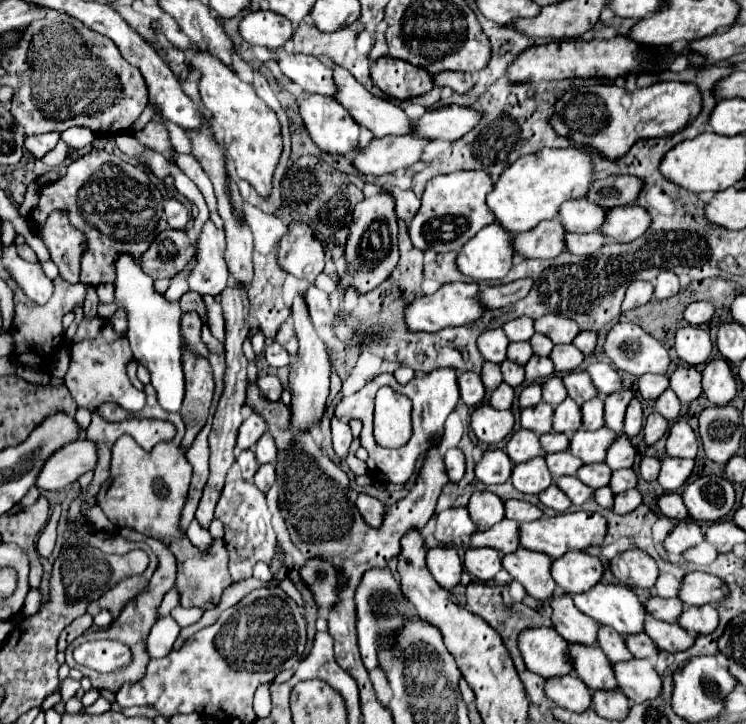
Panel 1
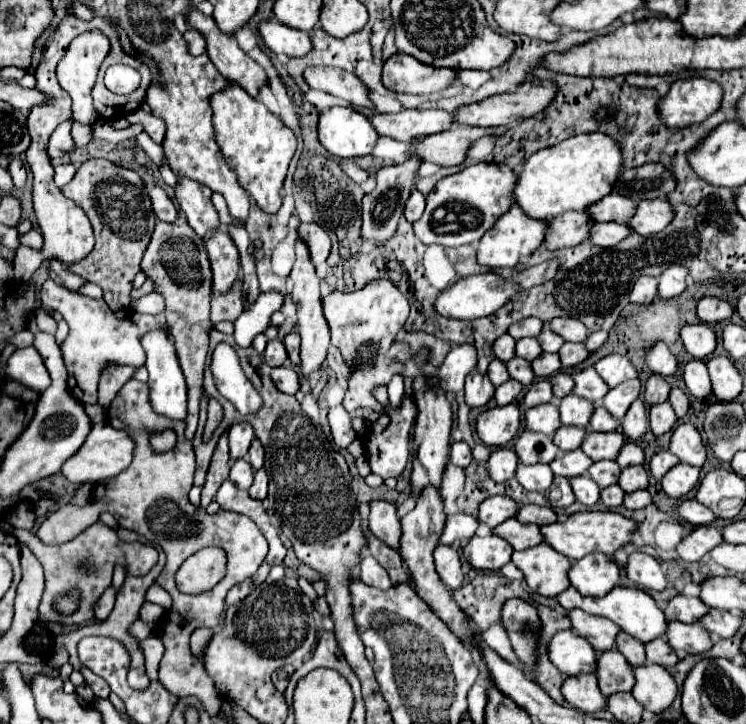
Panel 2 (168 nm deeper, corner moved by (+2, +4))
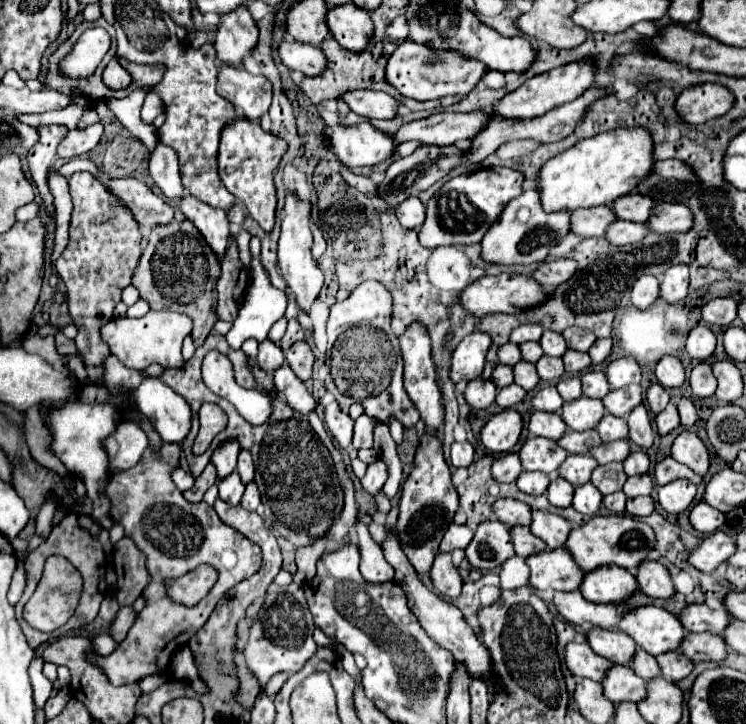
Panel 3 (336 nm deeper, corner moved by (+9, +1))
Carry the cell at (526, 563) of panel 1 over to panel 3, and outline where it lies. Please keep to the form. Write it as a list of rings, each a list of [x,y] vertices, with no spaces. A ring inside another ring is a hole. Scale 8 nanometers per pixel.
[[[564,547],[534,553],[526,557],[526,565],[530,567],[530,587],[534,589],[574,591],[584,577],[584,571],[574,565],[574,559]]]

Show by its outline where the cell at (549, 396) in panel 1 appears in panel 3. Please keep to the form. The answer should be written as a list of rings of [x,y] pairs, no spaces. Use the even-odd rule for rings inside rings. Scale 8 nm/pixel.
[[[578,375],[564,377],[564,379],[560,379],[560,381],[558,381],[556,389],[558,389],[558,393],[560,393],[560,397],[562,397],[564,401],[574,401],[574,399],[578,399],[578,397],[582,395],[580,377],[578,377]]]

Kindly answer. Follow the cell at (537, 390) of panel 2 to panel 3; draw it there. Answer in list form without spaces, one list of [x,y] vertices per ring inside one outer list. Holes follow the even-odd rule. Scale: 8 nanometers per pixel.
[[[542,387],[534,399],[532,399],[532,409],[538,409],[538,411],[560,411],[562,407],[562,397],[558,397],[558,391],[556,387]]]

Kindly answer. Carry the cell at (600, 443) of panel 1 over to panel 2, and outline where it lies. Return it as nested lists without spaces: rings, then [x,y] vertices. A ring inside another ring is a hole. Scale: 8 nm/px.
[[[591,432],[585,438],[581,450],[591,460],[615,460],[623,444],[625,438],[621,432]]]

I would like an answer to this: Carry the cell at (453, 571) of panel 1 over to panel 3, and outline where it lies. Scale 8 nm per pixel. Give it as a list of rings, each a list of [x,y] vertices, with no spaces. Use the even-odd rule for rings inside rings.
[[[438,553],[434,557],[430,579],[442,595],[448,595],[448,597],[458,597],[460,595],[462,577],[460,577],[458,569],[452,565],[452,559],[450,559],[448,553]]]

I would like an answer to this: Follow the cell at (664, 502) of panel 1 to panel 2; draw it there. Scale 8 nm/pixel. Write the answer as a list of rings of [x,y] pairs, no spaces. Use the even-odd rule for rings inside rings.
[[[685,500],[685,502],[681,502],[681,506],[677,510],[679,510],[681,518],[693,526],[705,526],[705,524],[711,524],[717,520],[717,516],[697,500]]]

